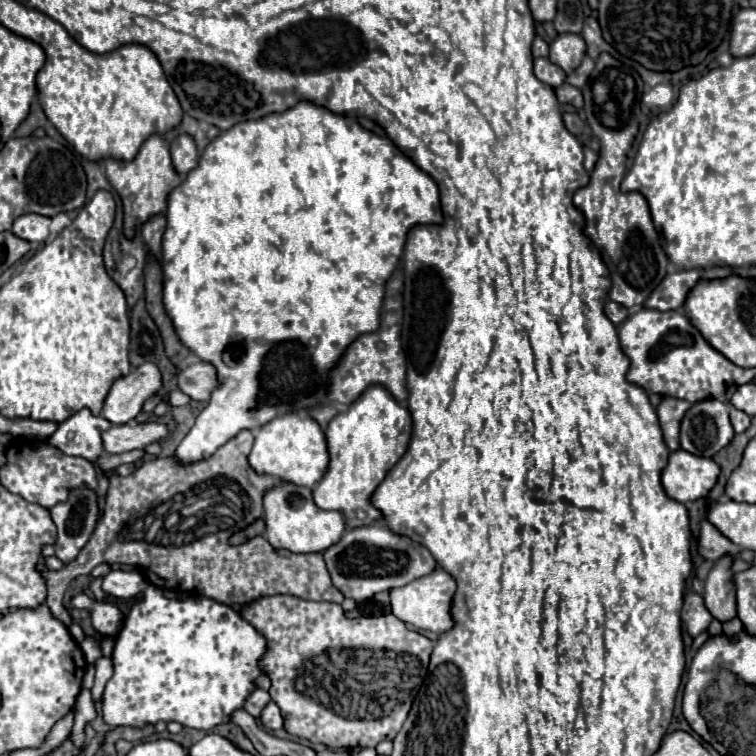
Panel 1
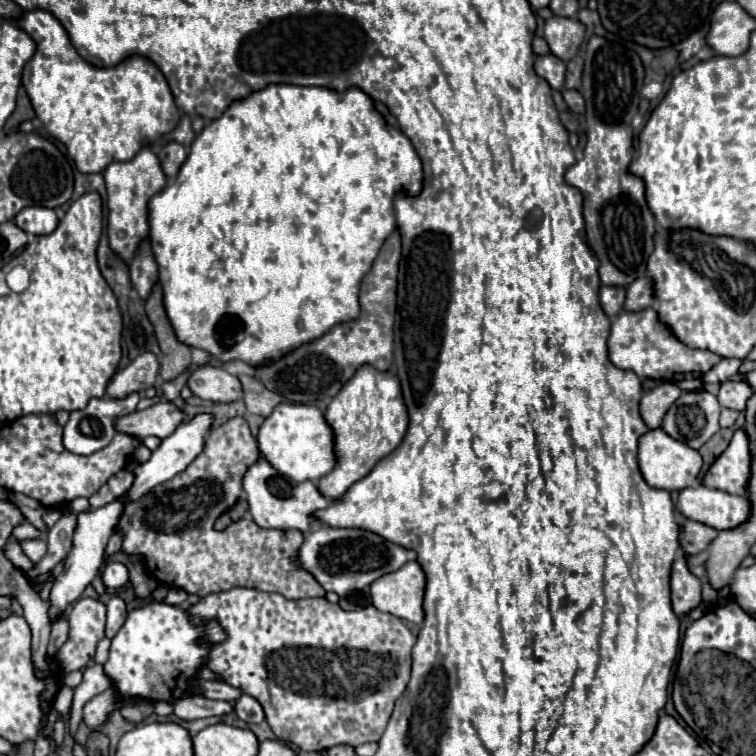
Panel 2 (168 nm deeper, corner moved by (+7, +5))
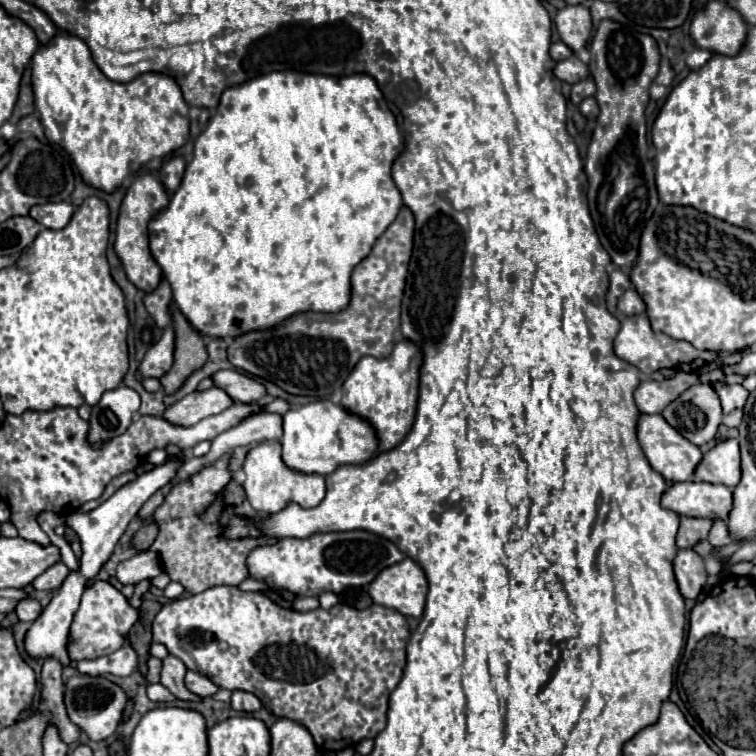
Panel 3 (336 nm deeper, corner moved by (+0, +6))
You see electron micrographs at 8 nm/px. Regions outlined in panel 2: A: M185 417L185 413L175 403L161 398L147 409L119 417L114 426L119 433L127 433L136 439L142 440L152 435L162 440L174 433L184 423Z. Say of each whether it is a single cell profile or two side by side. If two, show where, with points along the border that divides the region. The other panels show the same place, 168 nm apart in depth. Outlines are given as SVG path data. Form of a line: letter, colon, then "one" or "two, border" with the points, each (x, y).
A: one

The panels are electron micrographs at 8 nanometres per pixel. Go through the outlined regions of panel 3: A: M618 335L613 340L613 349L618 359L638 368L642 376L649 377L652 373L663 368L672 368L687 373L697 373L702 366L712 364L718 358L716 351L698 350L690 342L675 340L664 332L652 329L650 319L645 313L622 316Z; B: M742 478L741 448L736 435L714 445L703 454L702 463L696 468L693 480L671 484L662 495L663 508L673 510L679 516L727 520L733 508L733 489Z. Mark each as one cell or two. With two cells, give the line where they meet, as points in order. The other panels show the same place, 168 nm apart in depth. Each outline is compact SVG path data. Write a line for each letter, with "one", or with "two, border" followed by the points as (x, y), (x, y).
A: one
B: two, border (693, 479), (710, 483), (722, 483), (732, 489)

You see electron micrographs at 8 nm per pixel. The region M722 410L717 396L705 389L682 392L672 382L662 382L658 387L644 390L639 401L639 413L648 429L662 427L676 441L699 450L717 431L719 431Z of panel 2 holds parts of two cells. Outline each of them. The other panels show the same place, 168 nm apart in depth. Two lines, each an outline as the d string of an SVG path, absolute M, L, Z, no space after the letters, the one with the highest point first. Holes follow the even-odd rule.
M662 382L654 389L644 390L639 401L639 413L648 429L661 427L663 416L678 400L681 392L672 382Z
M705 389L681 392L663 416L661 427L676 441L699 450L719 431L721 410L717 396Z

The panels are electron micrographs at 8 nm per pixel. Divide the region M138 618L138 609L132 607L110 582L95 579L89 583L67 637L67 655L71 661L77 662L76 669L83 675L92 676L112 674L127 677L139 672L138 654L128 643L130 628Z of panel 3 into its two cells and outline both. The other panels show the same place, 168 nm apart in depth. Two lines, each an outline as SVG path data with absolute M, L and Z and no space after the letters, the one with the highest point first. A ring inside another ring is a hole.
M95 581L89 583L82 595L78 610L74 616L74 626L67 637L67 655L74 662L82 660L96 660L102 656L110 655L128 642L130 628L138 621L139 614L136 607L128 603L128 599L121 594L108 581Z
M127 642L110 655L78 662L76 669L83 675L112 674L116 677L127 677L133 672L139 672L139 659L136 650Z

